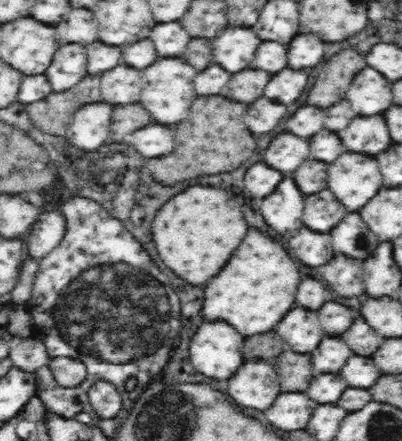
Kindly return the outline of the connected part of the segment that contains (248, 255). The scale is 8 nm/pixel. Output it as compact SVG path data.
M249 229L247 237L229 261L229 267L211 279L209 287L205 287L203 317L209 321L227 321L245 337L271 331L295 303L295 289L301 273L297 271L293 259L287 255L281 243L273 241L261 231Z

